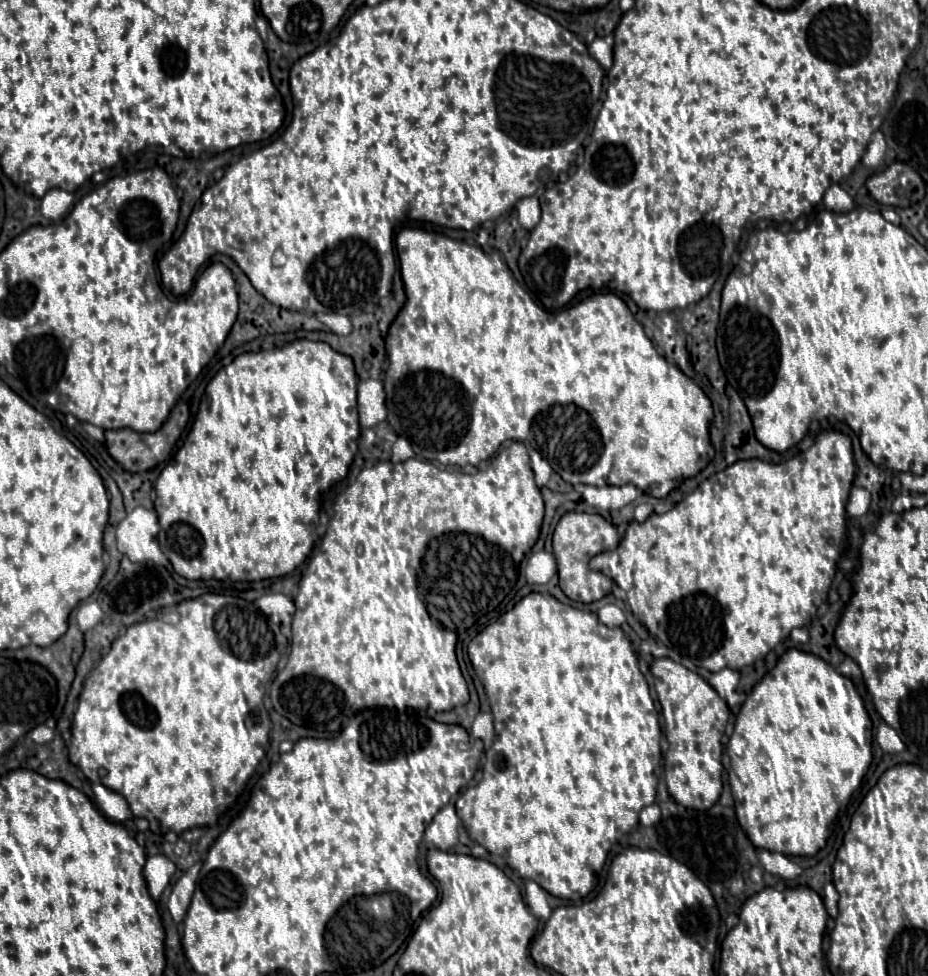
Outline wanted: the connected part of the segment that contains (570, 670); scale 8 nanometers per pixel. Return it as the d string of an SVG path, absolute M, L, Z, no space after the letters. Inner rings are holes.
M529 593L523 597L511 611L501 615L495 623L487 625L481 633L477 633L467 647L469 661L481 679L491 713L495 719L495 741L491 749L485 753L487 761L481 769L481 781L475 787L469 787L457 799L457 815L461 817L469 837L483 845L489 853L505 857L505 861L519 871L523 879L531 879L539 883L545 891L555 897L579 901L589 895L597 885L597 875L605 865L607 853L617 843L617 839L629 833L639 823L639 811L651 803L655 803L655 787L661 775L659 761L661 761L661 747L659 747L659 721L657 711L649 693L649 685L639 671L637 655L621 631L621 627L607 627L603 625L595 613L583 613L575 607L563 605L549 593Z

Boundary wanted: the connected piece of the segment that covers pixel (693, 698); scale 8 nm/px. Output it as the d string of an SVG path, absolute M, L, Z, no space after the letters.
M655 659L651 665L651 673L655 675L654 689L657 700L663 707L664 732L669 741L669 749L664 754L664 781L667 791L683 807L703 811L703 807L711 807L711 803L717 803L723 789L723 781L719 781L719 769L723 773L723 765L719 763L719 751L723 751L721 737L729 719L729 707L701 675L689 671L687 667L671 659Z

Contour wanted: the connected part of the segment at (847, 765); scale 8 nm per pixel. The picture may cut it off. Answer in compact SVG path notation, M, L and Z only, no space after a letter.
M795 647L787 649L777 659L777 665L769 673L765 673L763 679L747 695L745 703L741 705L741 709L737 713L735 729L733 729L729 743L727 743L727 755L730 758L729 785L733 791L733 797L735 797L735 811L737 811L739 825L747 831L747 837L751 839L751 843L755 847L779 851L785 855L815 855L827 843L831 821L837 817L837 813L841 813L847 807L851 793L859 787L865 771L869 769L869 763L873 757L873 753L871 753L871 729L873 729L871 719L863 707L861 696L849 678L837 673L834 667L813 653L807 653L807 651L801 651Z

